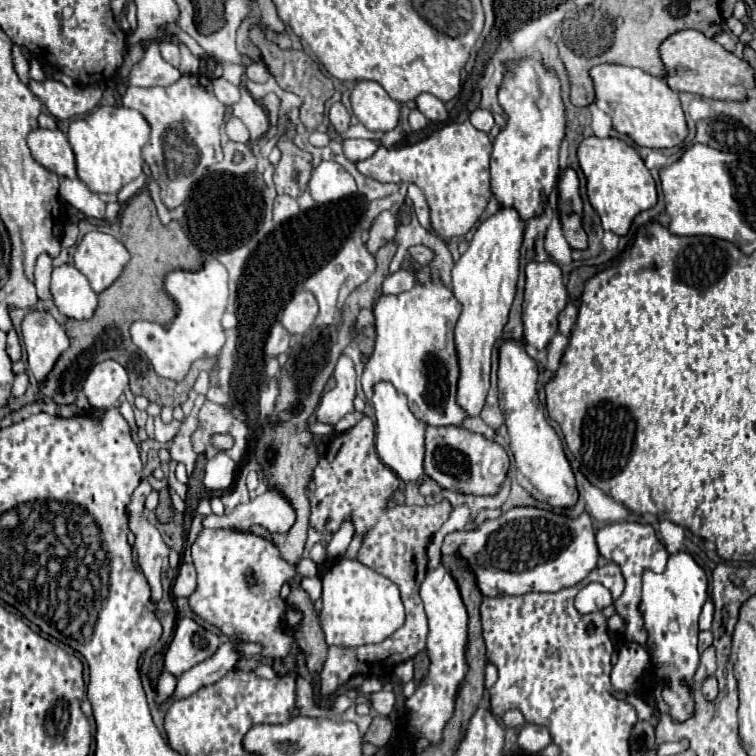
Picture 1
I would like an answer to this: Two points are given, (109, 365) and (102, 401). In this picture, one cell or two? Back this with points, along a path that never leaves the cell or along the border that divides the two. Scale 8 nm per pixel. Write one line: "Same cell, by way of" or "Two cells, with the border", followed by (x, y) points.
Same cell, by way of (108, 383)

